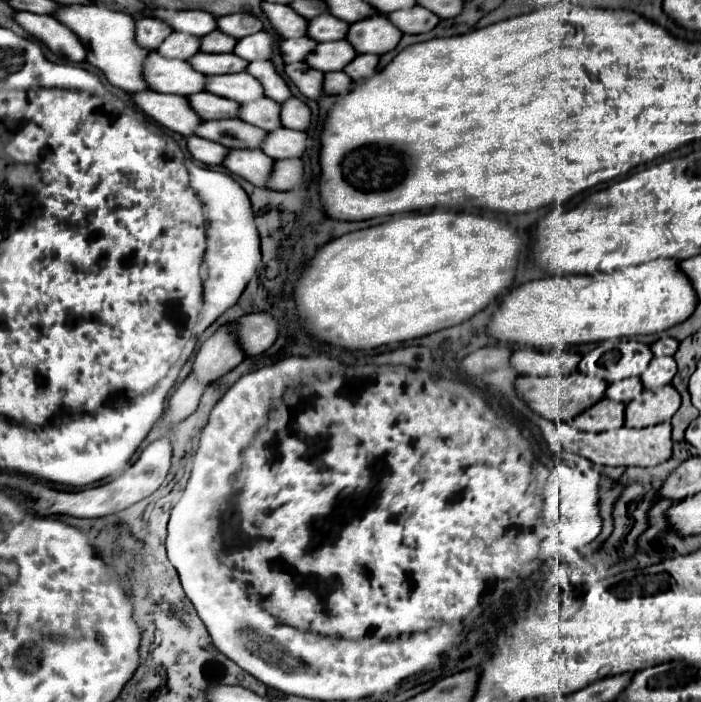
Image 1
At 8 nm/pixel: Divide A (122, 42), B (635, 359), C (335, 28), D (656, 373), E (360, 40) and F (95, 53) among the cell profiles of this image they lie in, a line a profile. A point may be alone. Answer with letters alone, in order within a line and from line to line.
A F
B
C
D
E

